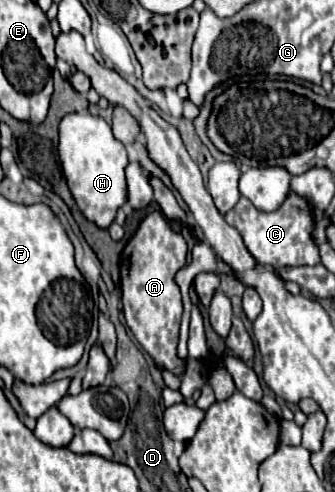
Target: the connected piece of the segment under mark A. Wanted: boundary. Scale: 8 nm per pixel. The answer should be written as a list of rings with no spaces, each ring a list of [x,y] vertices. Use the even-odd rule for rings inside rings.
[[[153,211],[141,221],[121,253],[121,291],[127,327],[131,327],[135,339],[153,357],[155,365],[175,375],[183,375],[187,367],[187,359],[177,355],[183,301],[175,283],[175,273],[187,263],[187,251],[185,237],[171,229],[169,219],[161,211]]]

